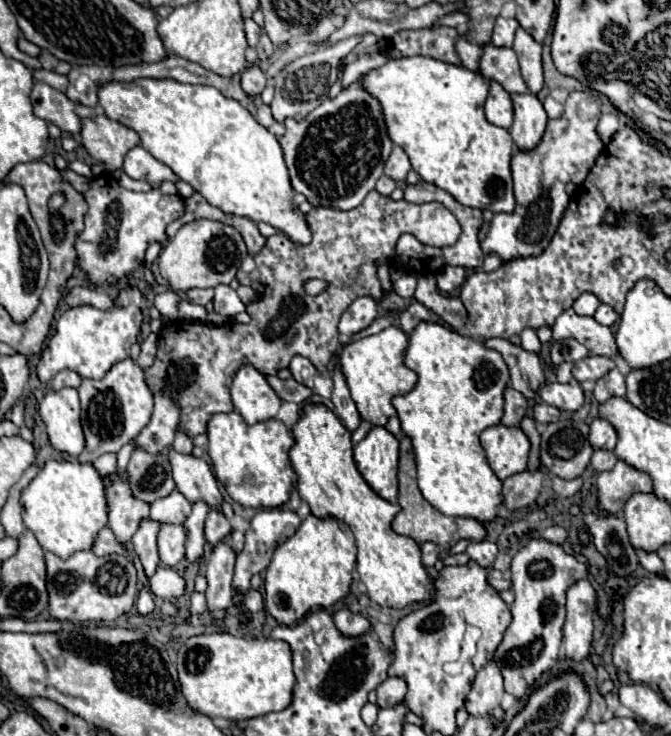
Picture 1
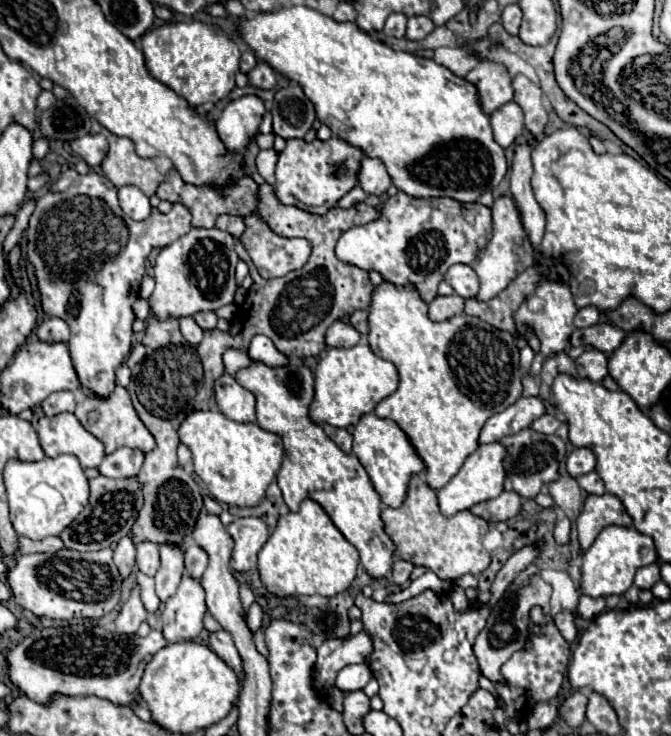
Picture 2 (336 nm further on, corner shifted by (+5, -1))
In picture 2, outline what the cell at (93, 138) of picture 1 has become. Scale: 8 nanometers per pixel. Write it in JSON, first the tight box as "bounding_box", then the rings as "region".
{"bounding_box":[102,134,164,196],"region":[[[108,134],[108,154],[102,160],[104,176],[116,186],[138,186],[146,196],[156,192],[156,186],[164,180],[164,174],[158,172],[154,160],[140,158],[134,150],[134,142],[130,138],[118,138],[116,134]]]}

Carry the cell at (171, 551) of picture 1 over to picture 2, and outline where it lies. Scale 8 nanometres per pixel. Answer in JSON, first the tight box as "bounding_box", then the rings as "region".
{"bounding_box":[136,542,160,576],"region":[[[142,542],[136,544],[136,564],[140,568],[140,572],[154,576],[156,570],[160,568],[160,554],[158,554],[158,546],[154,542]]]}

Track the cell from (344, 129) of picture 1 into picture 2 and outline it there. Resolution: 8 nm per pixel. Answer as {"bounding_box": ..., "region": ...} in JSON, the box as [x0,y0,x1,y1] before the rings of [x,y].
{"bounding_box":[276,136,364,214],"region":[[[332,136],[330,140],[288,140],[286,148],[278,154],[278,166],[276,166],[276,196],[282,204],[292,204],[302,210],[314,212],[314,214],[326,214],[330,208],[338,204],[340,198],[344,198],[354,186],[358,186],[358,172],[362,164],[364,152],[346,140]]]}

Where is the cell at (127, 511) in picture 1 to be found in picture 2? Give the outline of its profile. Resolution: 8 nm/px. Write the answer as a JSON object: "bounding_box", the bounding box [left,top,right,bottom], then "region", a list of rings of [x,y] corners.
{"bounding_box":[114,536,136,576],"region":[[[124,536],[114,550],[114,562],[122,576],[128,576],[134,570],[134,558],[136,558],[136,546],[130,536]]]}

